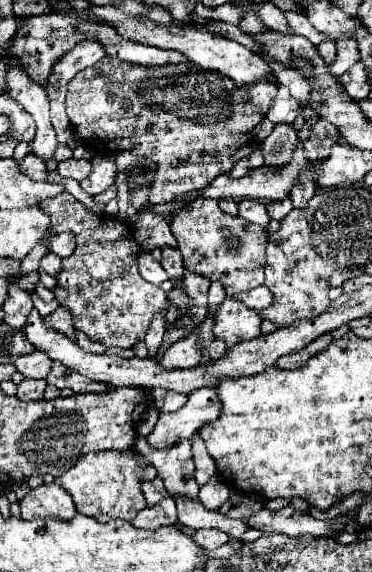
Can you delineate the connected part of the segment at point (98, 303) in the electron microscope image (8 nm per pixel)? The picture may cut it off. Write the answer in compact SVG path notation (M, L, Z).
M66 191L54 199L42 201L42 209L50 215L52 233L68 231L76 237L76 249L70 257L62 259L56 287L52 291L56 301L72 311L76 329L106 347L130 349L142 341L152 317L168 303L166 291L144 281L138 273L138 257L142 249L134 239L134 229L118 217L92 213Z

